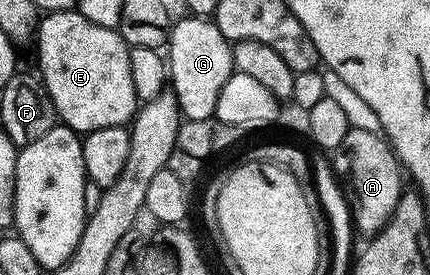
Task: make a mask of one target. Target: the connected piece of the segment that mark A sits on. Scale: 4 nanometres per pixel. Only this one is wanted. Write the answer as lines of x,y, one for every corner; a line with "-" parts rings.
351,128
348,135
344,135
344,143
340,143
340,147
333,150
332,166
334,176
349,205
353,228
359,234
360,232
366,233
365,235
378,233
394,216
396,203
404,192
402,186
404,170
398,154
391,149
390,142
382,133

